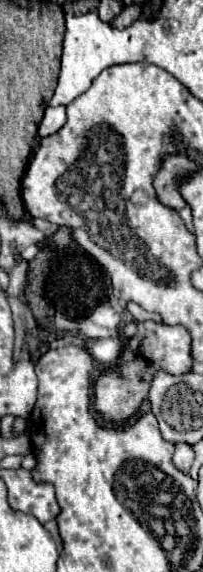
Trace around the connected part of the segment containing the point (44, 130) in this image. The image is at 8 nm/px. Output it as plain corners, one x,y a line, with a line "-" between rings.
47,107
39,125
39,137
49,137
65,125
65,107

